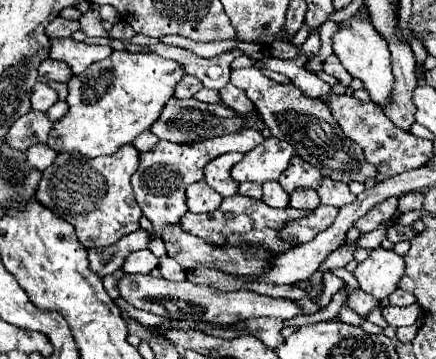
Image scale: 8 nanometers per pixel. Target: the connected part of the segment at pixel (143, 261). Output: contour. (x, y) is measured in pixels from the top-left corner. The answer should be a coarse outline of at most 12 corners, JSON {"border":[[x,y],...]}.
{"border":[[150,250],[128,254],[122,270],[150,274],[158,258]]}

